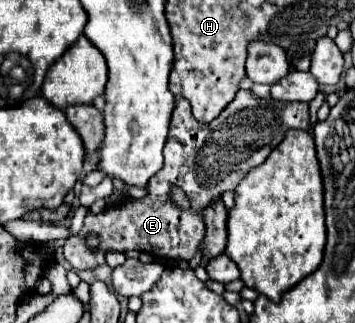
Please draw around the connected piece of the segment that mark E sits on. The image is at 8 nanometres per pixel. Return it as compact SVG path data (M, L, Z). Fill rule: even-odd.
M238 90L236 98L216 120L200 124L192 116L190 104L178 96L164 146L164 166L148 182L150 194L144 200L128 200L122 206L106 208L102 214L88 212L78 236L64 242L64 258L76 272L92 270L98 264L104 264L106 250L138 250L156 258L192 260L204 238L204 220L200 218L200 210L224 192L236 190L240 180L268 158L290 128L308 128L308 106L292 106L276 100L266 104L266 100L256 98L250 90ZM174 186L188 196L188 210L180 210L172 202L170 194ZM88 234L100 236L98 248L88 246Z

